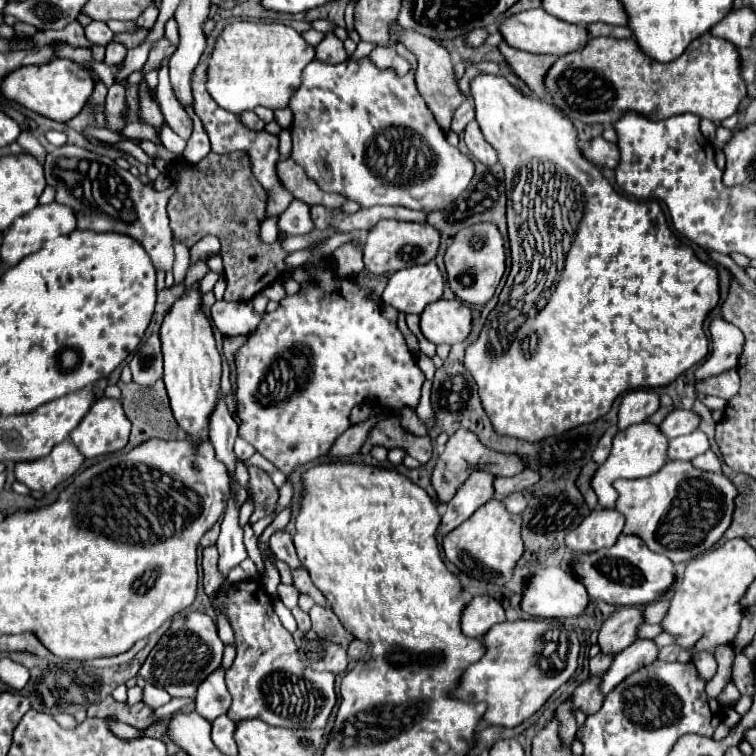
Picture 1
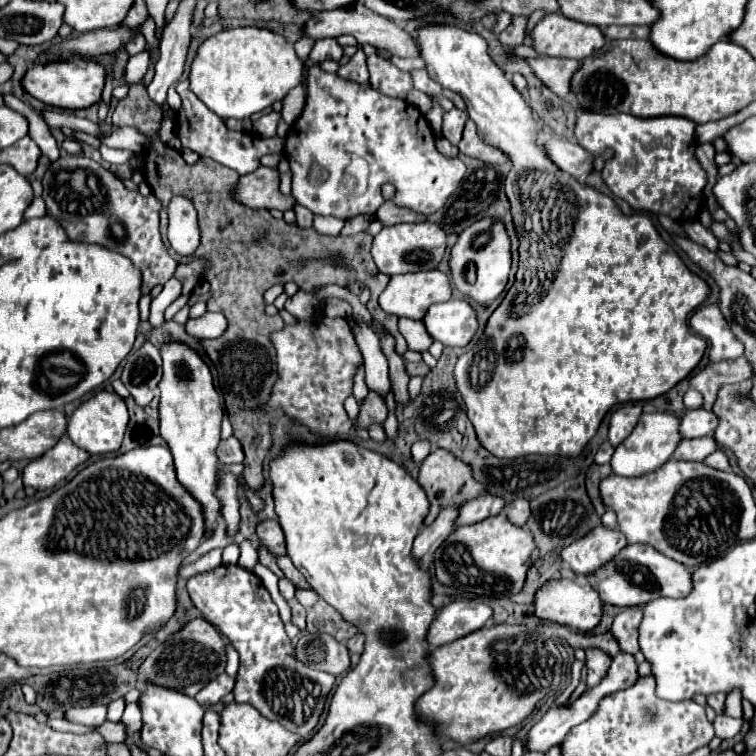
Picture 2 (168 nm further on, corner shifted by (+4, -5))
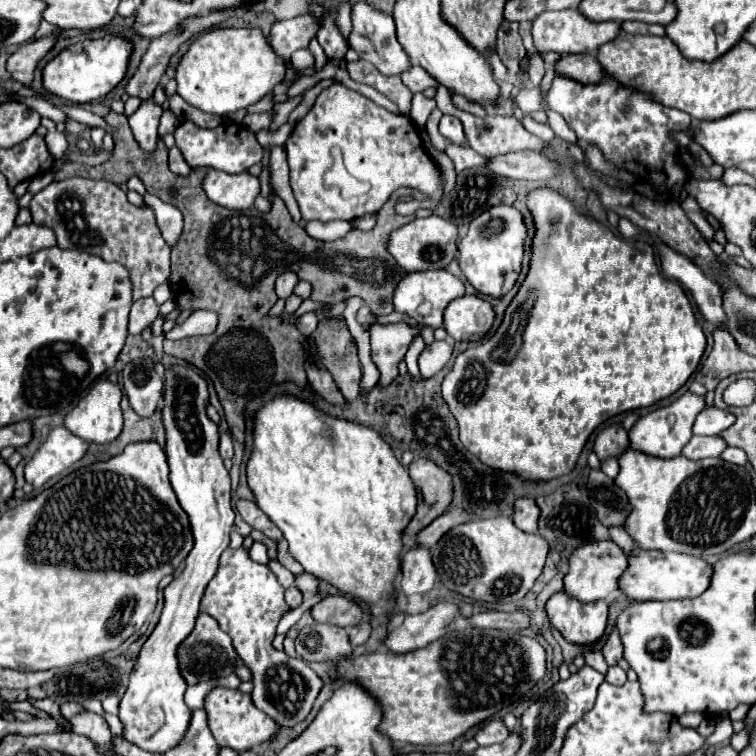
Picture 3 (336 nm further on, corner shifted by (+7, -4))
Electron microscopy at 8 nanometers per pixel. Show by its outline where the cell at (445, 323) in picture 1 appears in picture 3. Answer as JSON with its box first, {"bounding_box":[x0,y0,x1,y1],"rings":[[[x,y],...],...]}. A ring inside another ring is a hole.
{"bounding_box":[444,296,494,342],"rings":[[[462,296],[444,310],[444,328],[456,342],[480,340],[494,322],[492,306],[480,296]]]}

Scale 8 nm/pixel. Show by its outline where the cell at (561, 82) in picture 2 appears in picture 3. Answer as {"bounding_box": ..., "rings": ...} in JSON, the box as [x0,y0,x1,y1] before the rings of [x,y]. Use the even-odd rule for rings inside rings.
{"bounding_box":[556,56,600,84],"rings":[[[562,56],[556,62],[556,74],[576,80],[580,84],[594,84],[600,80],[600,64],[596,64],[596,56]]]}

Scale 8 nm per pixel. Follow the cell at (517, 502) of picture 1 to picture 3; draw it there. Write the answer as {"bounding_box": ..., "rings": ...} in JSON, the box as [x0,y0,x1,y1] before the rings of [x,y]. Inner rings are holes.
{"bounding_box":[512,498,538,532],"rings":[[[520,498],[514,502],[514,514],[512,514],[512,520],[514,524],[524,530],[524,532],[536,532],[538,528],[538,506],[532,498]]]}

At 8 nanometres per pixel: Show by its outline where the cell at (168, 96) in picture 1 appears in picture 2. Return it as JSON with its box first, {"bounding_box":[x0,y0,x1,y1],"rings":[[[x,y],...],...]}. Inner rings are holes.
{"bounding_box":[141,17,160,63],"rings":[[[148,17],[141,27],[141,32],[152,49],[150,55],[150,61],[152,63],[157,63],[160,55],[159,42],[155,37],[155,29],[156,25],[152,17]]]}

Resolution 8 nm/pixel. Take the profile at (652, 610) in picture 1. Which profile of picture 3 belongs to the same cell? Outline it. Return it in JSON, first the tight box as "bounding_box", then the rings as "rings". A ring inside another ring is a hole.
{"bounding_box":[602,626,624,666],"rings":[[[614,626],[614,630],[608,634],[602,652],[604,652],[604,658],[606,658],[608,666],[614,666],[614,664],[618,664],[618,660],[622,660],[624,648],[622,648],[622,640],[620,640],[620,634],[618,634],[618,628],[616,628],[616,626]]]}

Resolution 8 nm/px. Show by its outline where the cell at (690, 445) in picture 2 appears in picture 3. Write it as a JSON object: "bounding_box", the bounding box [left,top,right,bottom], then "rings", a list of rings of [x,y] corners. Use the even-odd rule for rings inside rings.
{"bounding_box":[682,436,726,460],"rings":[[[692,436],[690,442],[682,448],[682,454],[690,460],[704,460],[720,456],[724,448],[726,446],[720,436]]]}

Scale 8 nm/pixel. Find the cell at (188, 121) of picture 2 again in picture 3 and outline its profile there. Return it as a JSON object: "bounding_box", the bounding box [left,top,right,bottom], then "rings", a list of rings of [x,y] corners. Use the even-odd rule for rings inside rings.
{"bounding_box":[174,120,262,174],"rings":[[[184,120],[182,124],[178,124],[174,138],[176,138],[176,146],[182,150],[182,156],[190,168],[210,166],[214,170],[222,170],[228,174],[240,174],[246,172],[252,164],[262,160],[262,148],[256,140],[256,134],[240,124],[220,124],[208,130],[196,126],[192,120]]]}

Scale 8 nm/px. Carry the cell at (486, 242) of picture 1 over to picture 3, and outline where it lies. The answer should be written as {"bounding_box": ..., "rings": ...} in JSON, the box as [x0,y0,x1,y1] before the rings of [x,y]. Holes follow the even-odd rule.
{"bounding_box":[458,204,524,296],"rings":[[[498,204],[496,208],[486,210],[484,214],[476,216],[470,222],[468,234],[458,242],[458,264],[462,274],[466,276],[466,280],[480,292],[486,296],[504,296],[516,282],[518,274],[520,274],[520,264],[522,264],[522,256],[524,256],[524,222],[522,222],[522,214],[512,208],[512,206],[504,206]]]}

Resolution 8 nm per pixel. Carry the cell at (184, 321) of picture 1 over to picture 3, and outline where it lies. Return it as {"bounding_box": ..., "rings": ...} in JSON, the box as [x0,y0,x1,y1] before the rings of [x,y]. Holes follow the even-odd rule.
{"bounding_box":[120,366,234,754],"rings":[[[168,366],[164,372],[164,406],[162,406],[162,424],[166,430],[166,456],[168,456],[168,466],[170,466],[170,482],[172,488],[178,496],[180,506],[186,510],[190,516],[190,526],[194,534],[194,548],[186,558],[184,570],[164,588],[164,610],[160,616],[158,626],[146,640],[146,644],[140,650],[140,656],[136,660],[134,672],[130,674],[130,686],[120,702],[120,720],[124,722],[124,738],[136,746],[140,746],[146,752],[158,752],[164,754],[170,748],[176,748],[180,740],[184,738],[192,712],[184,702],[184,692],[186,692],[186,682],[180,676],[178,670],[178,660],[176,660],[176,648],[178,644],[192,632],[194,620],[198,616],[198,606],[200,598],[204,594],[204,588],[212,580],[218,568],[218,558],[226,550],[230,542],[230,530],[234,524],[234,510],[230,502],[230,476],[228,470],[222,464],[220,452],[218,452],[218,438],[220,430],[218,426],[208,418],[206,406],[210,404],[208,398],[208,384],[206,380],[192,368],[192,366]]]}

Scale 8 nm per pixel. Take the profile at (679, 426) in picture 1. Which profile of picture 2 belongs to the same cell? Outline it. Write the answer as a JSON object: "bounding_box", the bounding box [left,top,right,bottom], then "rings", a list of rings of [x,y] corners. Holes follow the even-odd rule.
{"bounding_box":[681,409,719,439],"rings":[[[695,409],[689,411],[681,417],[681,435],[691,439],[691,437],[705,437],[709,433],[713,433],[719,425],[719,417],[713,411],[705,411],[705,409]]]}

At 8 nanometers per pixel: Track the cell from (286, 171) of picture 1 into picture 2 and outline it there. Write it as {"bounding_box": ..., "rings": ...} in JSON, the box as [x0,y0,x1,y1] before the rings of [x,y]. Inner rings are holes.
{"bounding_box":[233,167,295,211],"rings":[[[259,167],[249,175],[239,177],[233,199],[249,209],[279,209],[287,211],[295,205],[293,197],[285,197],[279,191],[279,171],[273,167]]]}

